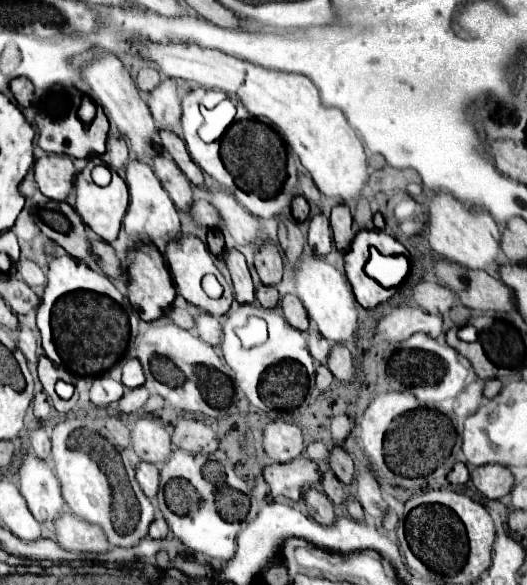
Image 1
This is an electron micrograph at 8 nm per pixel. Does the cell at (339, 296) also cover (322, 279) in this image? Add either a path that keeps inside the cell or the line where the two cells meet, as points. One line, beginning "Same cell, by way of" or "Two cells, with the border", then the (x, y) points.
Same cell, by way of (327, 292)

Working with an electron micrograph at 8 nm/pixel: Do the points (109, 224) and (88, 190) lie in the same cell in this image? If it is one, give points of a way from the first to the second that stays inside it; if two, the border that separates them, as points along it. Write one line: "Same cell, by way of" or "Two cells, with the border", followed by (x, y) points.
Same cell, by way of (113, 219)

